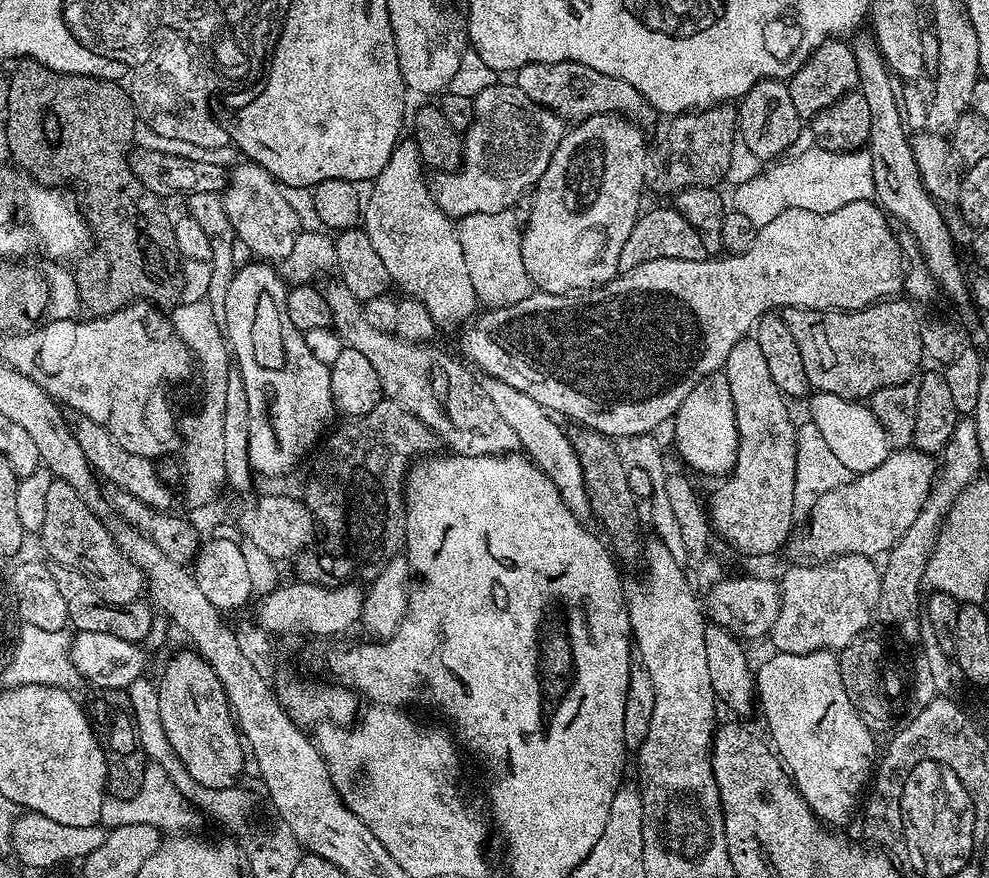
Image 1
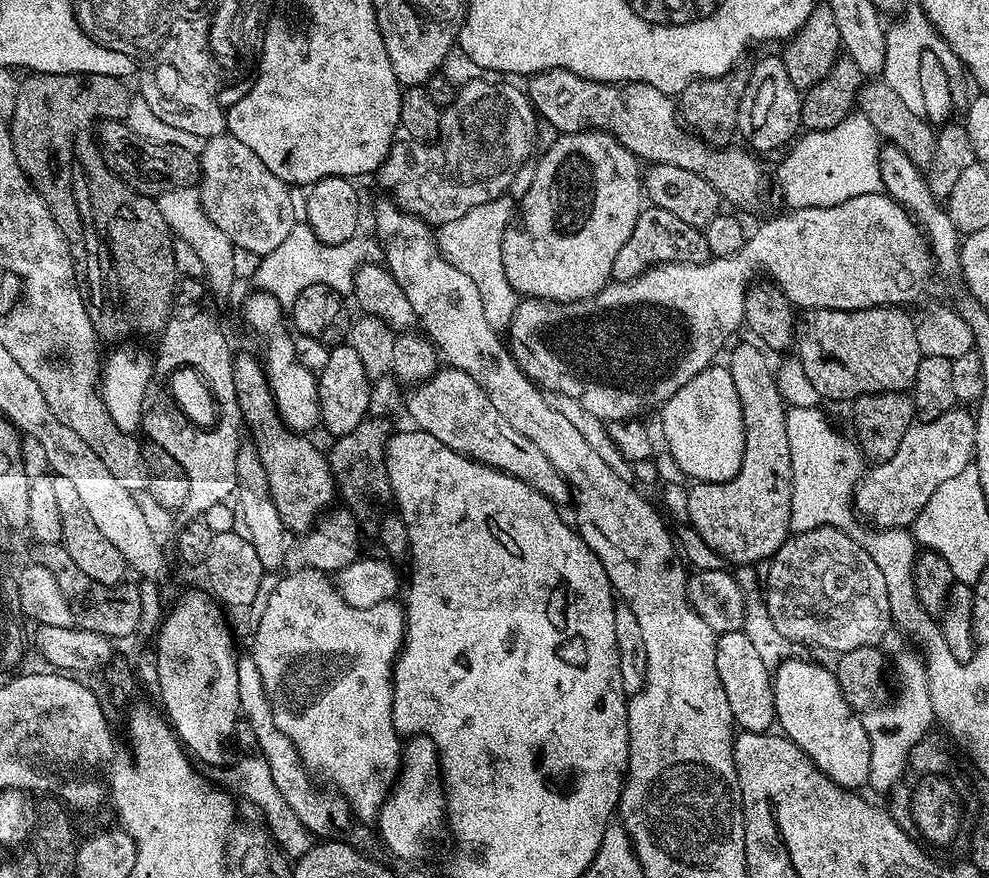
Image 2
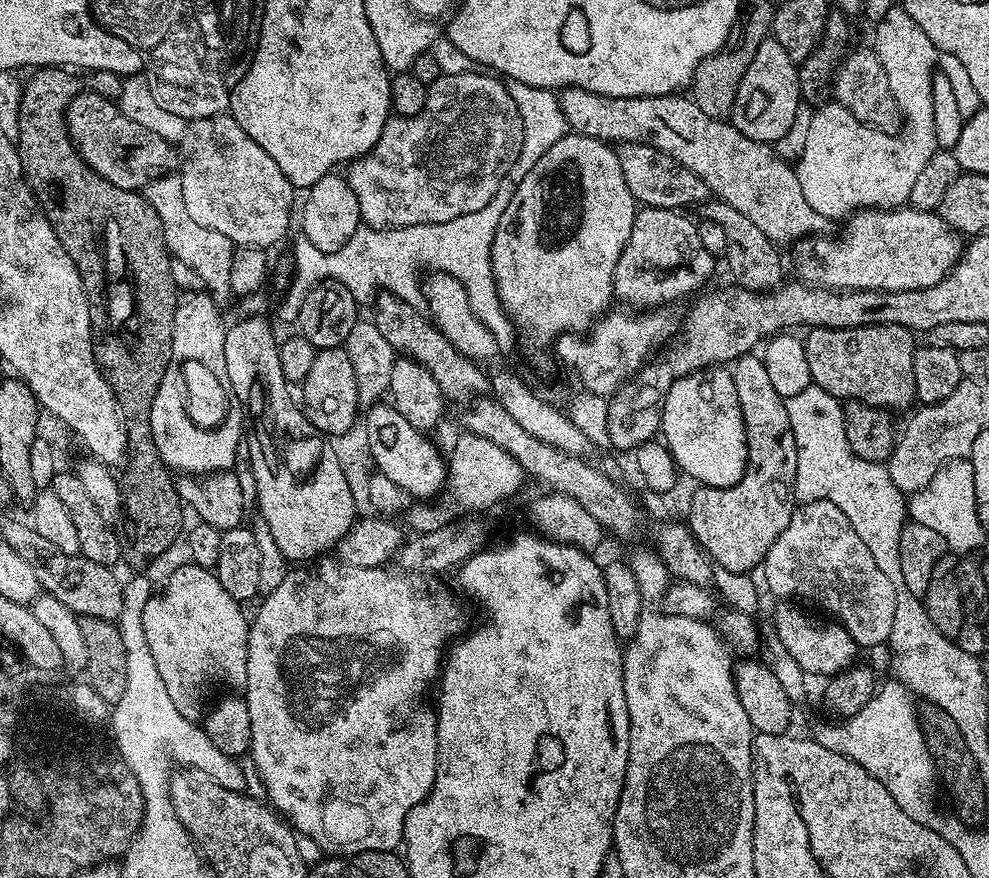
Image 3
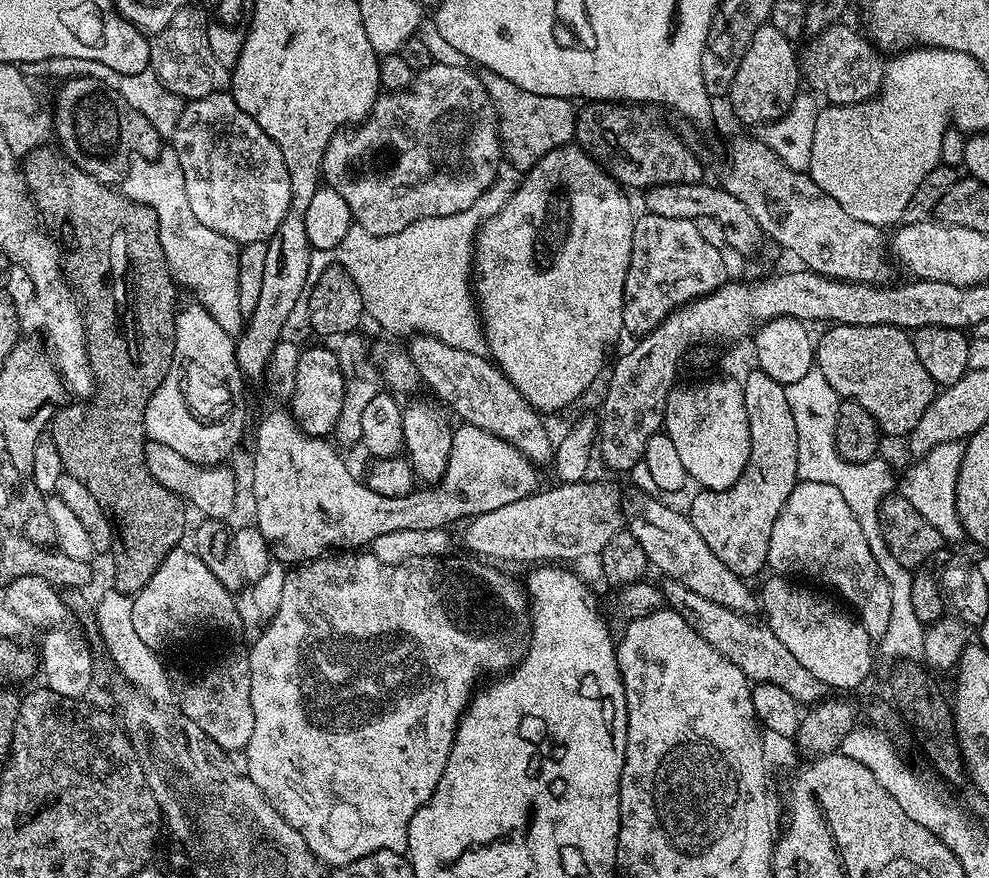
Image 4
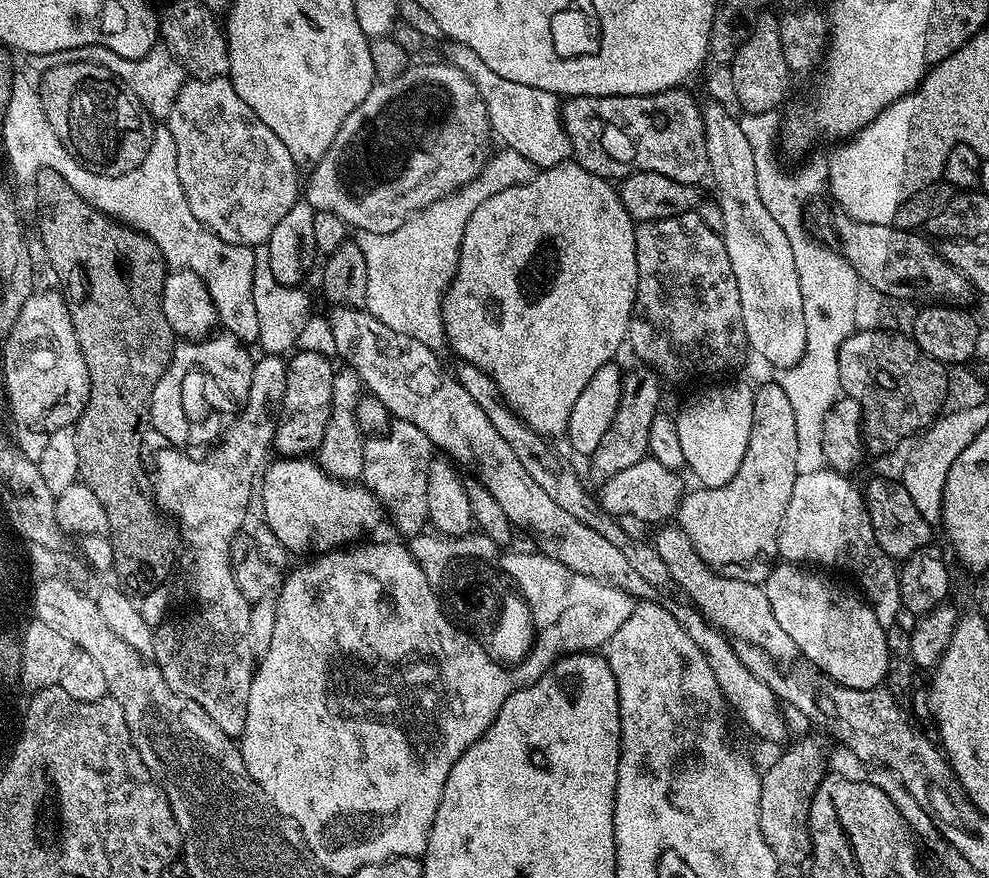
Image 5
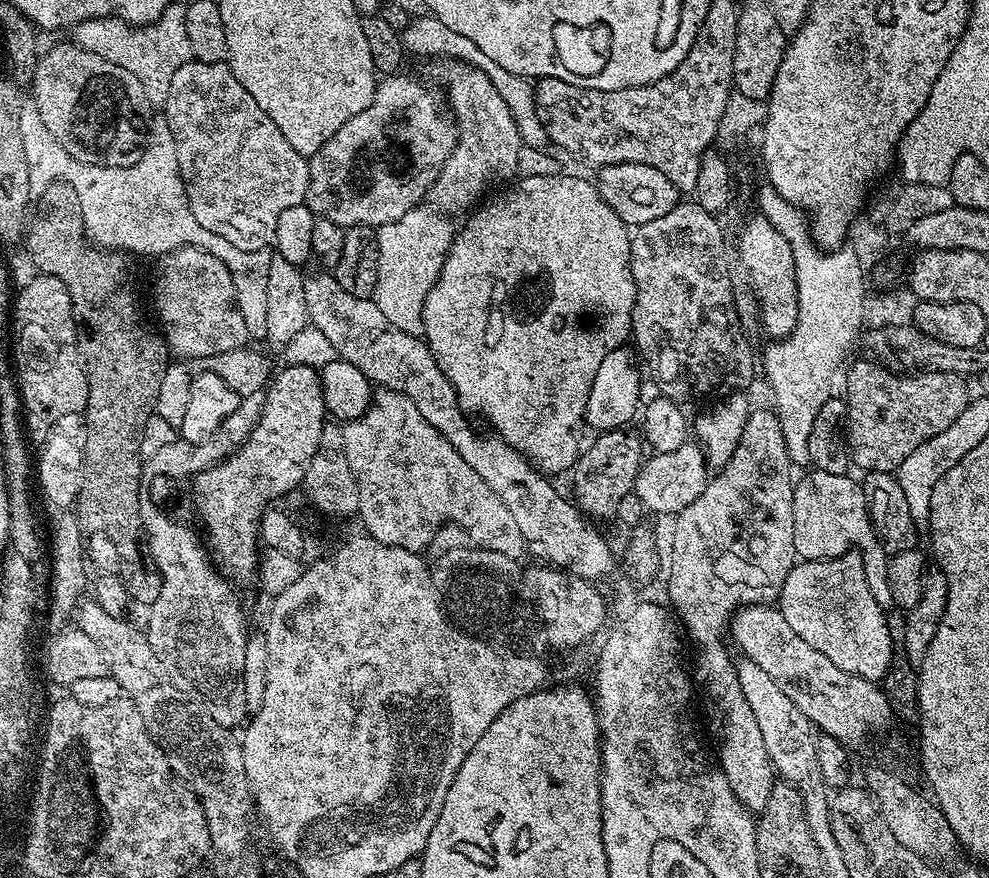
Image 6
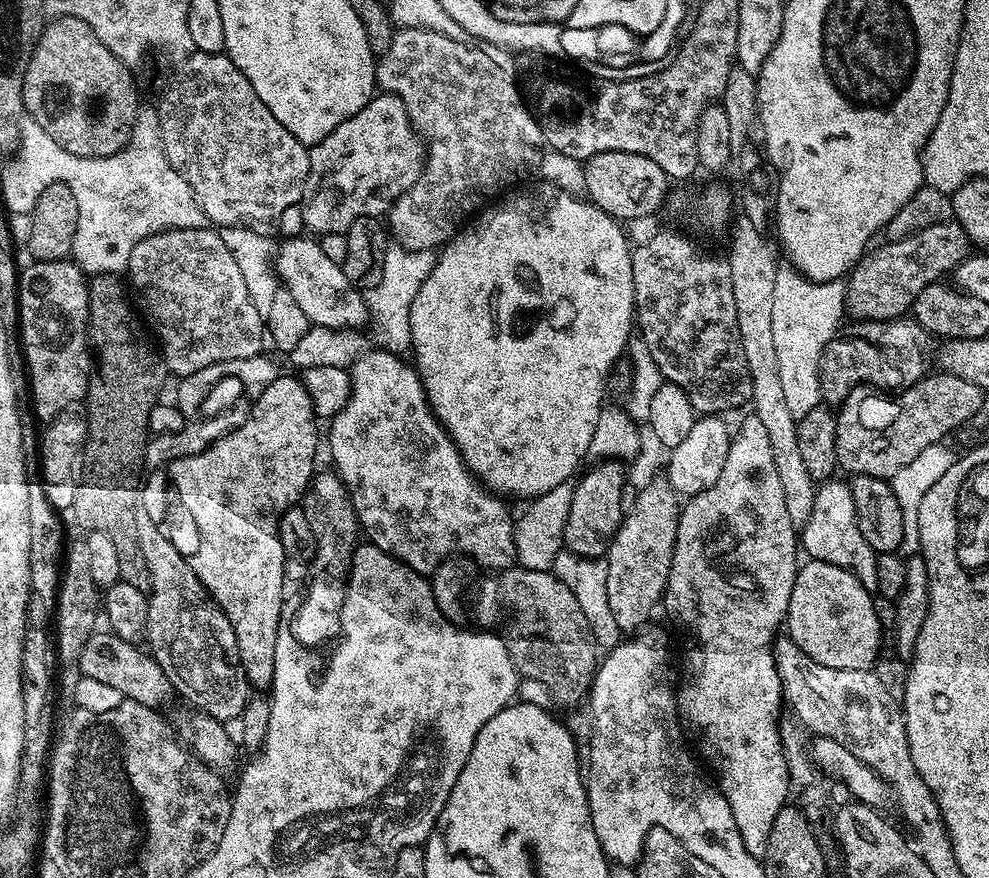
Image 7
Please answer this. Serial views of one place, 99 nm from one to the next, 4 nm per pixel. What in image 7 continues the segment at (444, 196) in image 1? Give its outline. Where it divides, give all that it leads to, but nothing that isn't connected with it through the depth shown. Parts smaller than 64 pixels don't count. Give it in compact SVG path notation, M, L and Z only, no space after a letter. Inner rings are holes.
M387 94L373 95L372 101L362 110L358 110L354 118L342 122L342 126L322 138L322 142L311 145L308 153L307 183L310 191L302 204L305 229L320 236L332 232L345 233L358 218L383 217L392 211L392 203L402 194L406 194L406 190L410 190L414 182L418 182L424 169L425 155L425 145L413 128L406 114L406 106L402 106L400 99Z

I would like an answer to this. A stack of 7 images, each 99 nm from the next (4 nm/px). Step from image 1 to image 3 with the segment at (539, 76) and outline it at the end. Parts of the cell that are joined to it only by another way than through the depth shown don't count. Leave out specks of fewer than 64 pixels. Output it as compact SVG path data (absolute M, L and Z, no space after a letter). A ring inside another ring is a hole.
M565 86L559 89L558 97L562 114L566 114L568 127L575 135L595 136L605 142L649 144L670 154L686 170L698 174L715 199L746 214L777 246L815 237L829 227L828 217L806 202L795 167L783 160L773 145L746 138L727 119L712 119L687 95L610 98Z

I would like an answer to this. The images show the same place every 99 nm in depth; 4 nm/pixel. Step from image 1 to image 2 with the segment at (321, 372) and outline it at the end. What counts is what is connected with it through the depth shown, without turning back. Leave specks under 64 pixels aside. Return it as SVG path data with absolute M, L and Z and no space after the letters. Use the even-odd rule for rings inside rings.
M259 290L253 292L253 296L244 304L244 320L260 343L258 355L268 376L270 390L276 399L276 408L292 431L301 434L311 433L311 428L320 424L320 404L316 389L317 373L306 370L306 366L302 366L302 362L296 360L293 333L286 323L285 309L269 292Z

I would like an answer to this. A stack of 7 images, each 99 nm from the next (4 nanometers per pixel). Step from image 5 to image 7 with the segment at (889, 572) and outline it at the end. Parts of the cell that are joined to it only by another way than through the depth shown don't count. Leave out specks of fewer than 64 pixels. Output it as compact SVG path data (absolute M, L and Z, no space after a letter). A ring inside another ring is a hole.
M833 478L817 487L814 510L810 510L810 518L802 524L802 548L809 552L807 555L811 559L850 570L868 592L878 593L878 553L872 549L870 542L866 542L858 526L851 483L844 481L843 484L840 478Z

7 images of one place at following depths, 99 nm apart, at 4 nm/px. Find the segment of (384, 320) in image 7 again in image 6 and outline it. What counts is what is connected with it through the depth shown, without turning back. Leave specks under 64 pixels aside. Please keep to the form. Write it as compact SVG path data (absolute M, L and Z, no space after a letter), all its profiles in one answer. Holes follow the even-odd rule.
M417 206L402 214L398 222L390 222L376 229L378 282L374 286L371 299L375 300L378 310L382 310L382 314L386 314L386 318L390 318L394 326L398 326L398 330L411 336L420 336L424 331L422 306L452 245L454 224L452 228L448 220L451 219L447 215L431 207Z

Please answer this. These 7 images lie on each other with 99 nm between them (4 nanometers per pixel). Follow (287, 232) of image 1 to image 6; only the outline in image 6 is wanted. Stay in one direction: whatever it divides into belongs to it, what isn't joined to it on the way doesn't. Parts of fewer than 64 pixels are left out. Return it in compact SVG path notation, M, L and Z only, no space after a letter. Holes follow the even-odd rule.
M193 58L187 60L182 66L178 66L173 80L170 81L170 94L166 94L166 102L162 105L162 114L166 118L166 122L170 122L170 134L174 138L174 150L178 158L180 173L184 179L184 189L188 195L190 210L194 214L194 218L198 218L198 226L210 230L210 234L219 234L222 238L226 238L226 242L234 242L234 246L238 246L238 250L265 251L276 239L278 218L282 218L283 212L290 210L290 206L298 206L307 201L308 183L310 182L309 157L298 154L298 150L294 150L294 146L290 146L290 142L286 142L282 130L278 130L278 126L274 126L274 121L270 119L270 114L266 114L266 110L262 110L262 106L258 106L258 102L254 102L254 98L250 98L246 86L242 86L242 82L238 82L238 78L234 78L232 69L228 67L227 63L211 64Z

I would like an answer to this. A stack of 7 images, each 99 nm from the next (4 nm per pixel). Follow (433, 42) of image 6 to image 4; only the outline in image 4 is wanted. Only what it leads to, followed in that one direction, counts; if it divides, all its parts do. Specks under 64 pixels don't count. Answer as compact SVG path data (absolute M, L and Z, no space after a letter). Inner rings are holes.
M480 68L478 75L482 86L486 86L486 94L490 94L492 104L496 108L496 117L500 123L502 152L511 167L521 170L533 168L542 157L550 154L550 150L573 143L577 109L572 108L571 99L530 94L530 90L522 90L522 86L514 86L514 82L502 78L502 74L494 74L494 70Z

